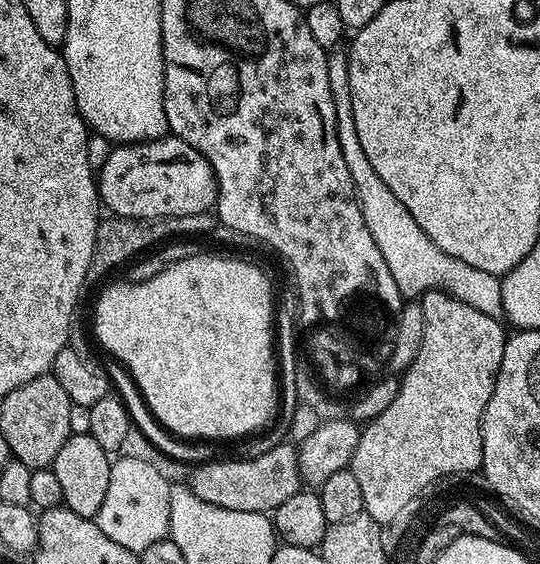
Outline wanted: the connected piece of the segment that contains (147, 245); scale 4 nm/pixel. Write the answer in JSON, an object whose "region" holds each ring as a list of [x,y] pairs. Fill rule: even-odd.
{"region":[[[194,213],[190,216],[178,217],[150,217],[132,218],[111,215],[101,219],[99,228],[96,229],[94,255],[91,256],[90,268],[87,269],[86,280],[89,283],[96,281],[111,268],[118,264],[127,263],[140,253],[155,247],[162,241],[177,236],[194,236],[210,231],[216,226],[215,217],[211,213]]]}

